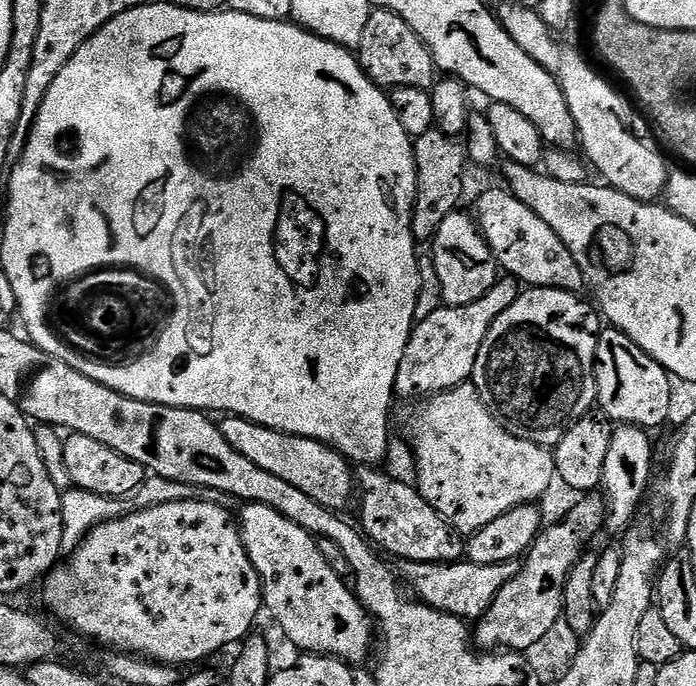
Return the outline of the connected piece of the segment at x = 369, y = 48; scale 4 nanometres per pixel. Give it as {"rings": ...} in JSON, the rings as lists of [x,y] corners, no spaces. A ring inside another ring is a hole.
{"rings":[[[374,10],[370,22],[366,22],[366,34],[358,49],[360,68],[367,76],[385,90],[393,88],[426,88],[431,89],[438,79],[436,63],[427,46],[398,18],[398,14]]]}

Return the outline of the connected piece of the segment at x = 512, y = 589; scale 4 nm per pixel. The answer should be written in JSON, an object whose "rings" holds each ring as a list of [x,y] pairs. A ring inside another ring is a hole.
{"rings":[[[588,494],[568,512],[561,524],[543,529],[526,559],[520,564],[520,572],[502,590],[498,598],[474,624],[474,644],[480,650],[511,650],[524,654],[534,642],[539,642],[564,611],[564,587],[570,570],[589,551],[588,543],[599,534],[606,524],[606,505],[599,495]]]}

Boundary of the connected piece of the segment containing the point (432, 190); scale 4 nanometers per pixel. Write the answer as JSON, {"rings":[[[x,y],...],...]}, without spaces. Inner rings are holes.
{"rings":[[[439,130],[415,137],[416,201],[412,204],[412,236],[418,242],[431,241],[438,226],[446,222],[451,212],[461,207],[460,195],[464,192],[464,164],[466,148],[459,139]]]}

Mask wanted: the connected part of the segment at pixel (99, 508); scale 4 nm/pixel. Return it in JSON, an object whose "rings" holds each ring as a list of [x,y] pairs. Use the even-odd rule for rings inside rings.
{"rings":[[[153,475],[145,478],[138,486],[138,490],[134,490],[128,496],[119,496],[118,498],[110,498],[106,494],[90,494],[90,490],[82,490],[75,486],[69,487],[69,489],[69,492],[67,489],[62,495],[62,526],[64,527],[62,549],[64,550],[76,549],[84,541],[85,536],[100,524],[141,512],[147,508],[166,506],[170,502],[190,502],[191,500],[215,504],[218,500],[217,493],[212,492],[209,488],[194,486],[186,482],[174,482],[170,478]]]}

